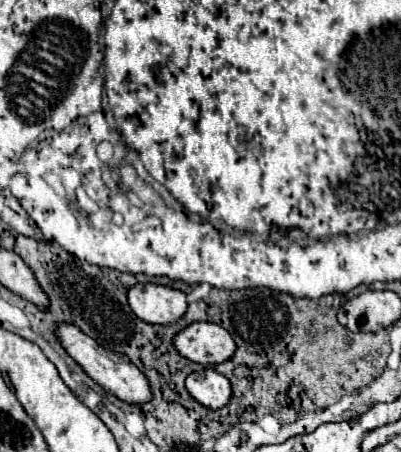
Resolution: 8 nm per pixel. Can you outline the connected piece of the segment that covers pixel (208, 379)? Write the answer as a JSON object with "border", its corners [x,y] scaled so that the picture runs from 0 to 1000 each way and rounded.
{"border":[[[534,816],[474,825],[464,834],[464,861],[494,892],[524,905],[549,905],[574,883],[574,843]]]}

